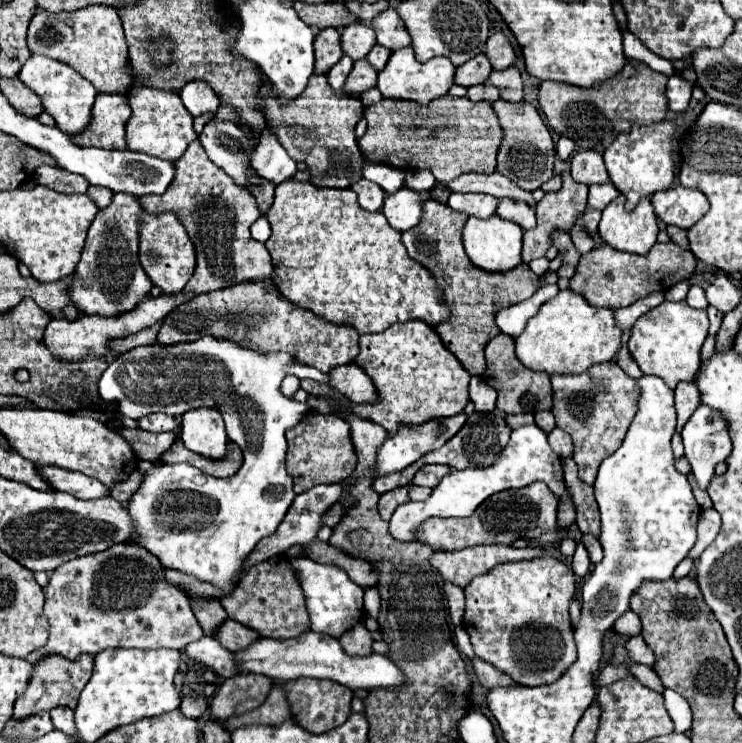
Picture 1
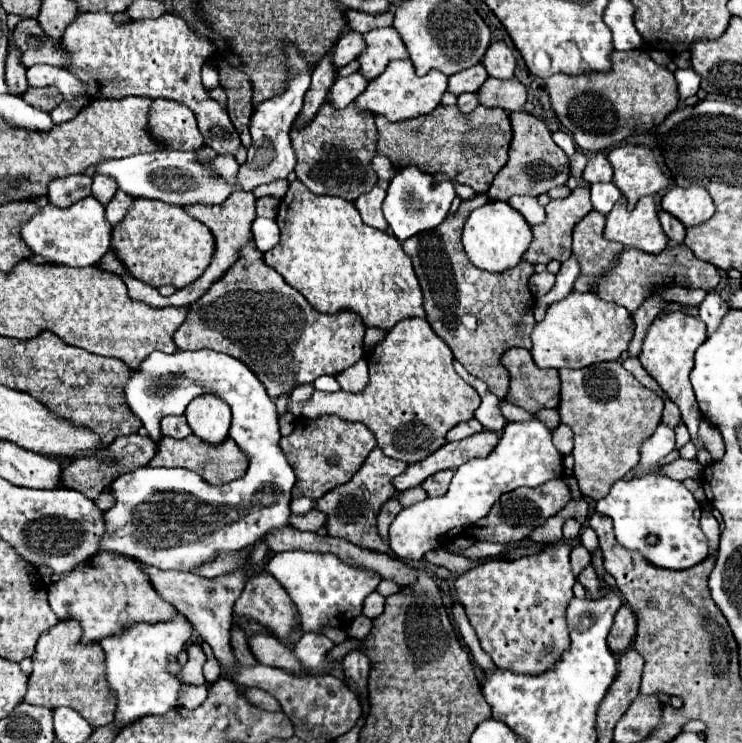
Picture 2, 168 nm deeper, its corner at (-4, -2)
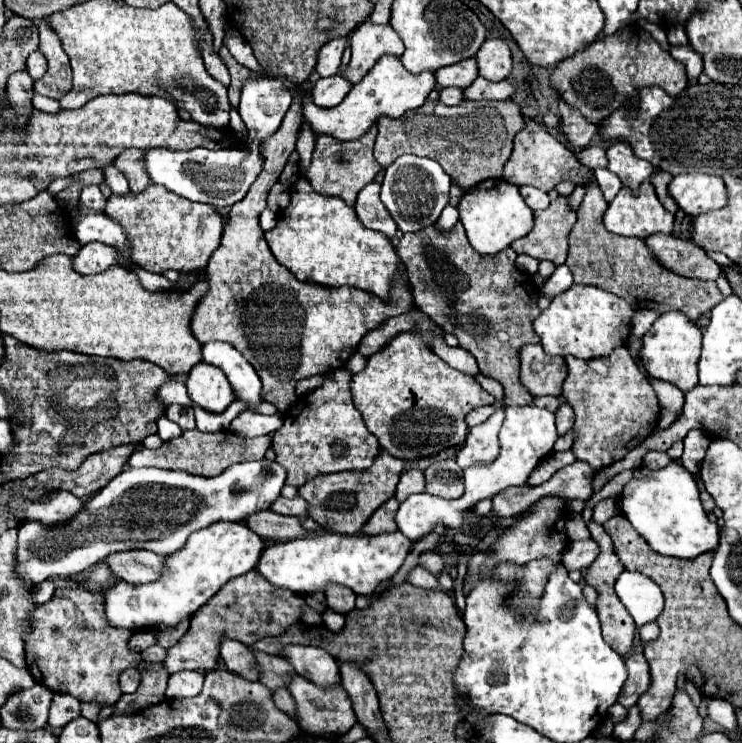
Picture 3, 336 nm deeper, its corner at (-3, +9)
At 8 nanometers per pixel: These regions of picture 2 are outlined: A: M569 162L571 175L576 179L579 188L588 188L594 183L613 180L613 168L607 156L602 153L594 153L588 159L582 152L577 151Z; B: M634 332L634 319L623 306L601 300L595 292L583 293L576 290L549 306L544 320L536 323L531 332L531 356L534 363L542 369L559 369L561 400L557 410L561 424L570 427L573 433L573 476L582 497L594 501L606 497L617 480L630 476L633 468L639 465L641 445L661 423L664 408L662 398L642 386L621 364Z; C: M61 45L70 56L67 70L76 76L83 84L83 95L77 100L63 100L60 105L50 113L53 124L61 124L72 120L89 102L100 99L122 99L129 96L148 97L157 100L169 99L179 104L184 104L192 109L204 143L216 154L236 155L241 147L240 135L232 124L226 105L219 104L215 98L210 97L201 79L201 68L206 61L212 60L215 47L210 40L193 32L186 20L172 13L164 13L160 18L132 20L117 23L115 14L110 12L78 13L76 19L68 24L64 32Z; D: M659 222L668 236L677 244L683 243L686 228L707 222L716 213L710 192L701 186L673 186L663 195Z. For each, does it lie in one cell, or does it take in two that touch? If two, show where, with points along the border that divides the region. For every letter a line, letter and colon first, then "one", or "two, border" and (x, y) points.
A: two, border (588, 159), (584, 164), (582, 176), (589, 184)
B: two, border (620, 360), (598, 361), (580, 368), (564, 367), (559, 369)
C: one
D: two, border (662, 210), (664, 209), (671, 213), (685, 228)

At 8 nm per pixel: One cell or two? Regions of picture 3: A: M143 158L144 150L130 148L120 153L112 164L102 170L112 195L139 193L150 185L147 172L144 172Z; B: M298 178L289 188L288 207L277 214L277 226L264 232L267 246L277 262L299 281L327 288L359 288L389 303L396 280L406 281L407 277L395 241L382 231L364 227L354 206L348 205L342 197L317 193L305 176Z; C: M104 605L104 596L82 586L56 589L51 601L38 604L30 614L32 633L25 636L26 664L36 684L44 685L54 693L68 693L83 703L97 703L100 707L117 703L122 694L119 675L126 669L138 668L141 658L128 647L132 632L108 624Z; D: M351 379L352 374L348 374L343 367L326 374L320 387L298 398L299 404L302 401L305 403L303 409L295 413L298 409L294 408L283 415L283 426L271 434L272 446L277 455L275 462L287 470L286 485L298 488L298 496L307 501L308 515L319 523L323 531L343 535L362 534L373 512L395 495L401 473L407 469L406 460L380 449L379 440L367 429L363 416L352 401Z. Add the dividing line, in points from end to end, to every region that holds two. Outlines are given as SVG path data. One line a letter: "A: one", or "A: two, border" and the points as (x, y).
A: two, border (111, 164), (127, 180), (130, 192)
B: one
C: one
D: two, border (380, 449), (372, 463), (365, 469), (344, 470), (325, 474), (319, 473), (298, 488)

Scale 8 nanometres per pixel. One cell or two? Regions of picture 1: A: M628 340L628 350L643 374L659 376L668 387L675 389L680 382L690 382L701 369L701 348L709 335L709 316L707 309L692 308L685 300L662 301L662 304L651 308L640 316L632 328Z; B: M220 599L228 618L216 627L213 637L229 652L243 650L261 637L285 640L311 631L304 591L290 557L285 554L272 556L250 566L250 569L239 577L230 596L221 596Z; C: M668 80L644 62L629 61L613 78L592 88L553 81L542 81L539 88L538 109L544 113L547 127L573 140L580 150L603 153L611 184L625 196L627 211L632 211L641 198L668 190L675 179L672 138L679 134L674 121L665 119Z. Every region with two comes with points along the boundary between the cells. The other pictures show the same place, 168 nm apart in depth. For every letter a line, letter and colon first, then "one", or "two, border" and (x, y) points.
A: one
B: two, border (228, 618), (230, 617), (243, 625), (251, 627), (261, 636)
C: two, border (665, 119), (646, 124), (633, 123), (621, 132), (603, 152)

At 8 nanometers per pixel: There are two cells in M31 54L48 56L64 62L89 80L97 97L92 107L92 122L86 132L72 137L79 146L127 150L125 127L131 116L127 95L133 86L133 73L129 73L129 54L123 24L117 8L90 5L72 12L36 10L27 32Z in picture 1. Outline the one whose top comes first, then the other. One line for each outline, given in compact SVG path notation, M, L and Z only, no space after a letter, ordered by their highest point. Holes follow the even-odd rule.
M90 5L72 12L36 10L27 32L31 54L48 56L64 62L94 85L96 93L128 93L133 86L133 73L129 73L129 54L123 24L117 8Z
M97 93L92 107L92 122L86 132L72 137L79 146L127 150L125 127L131 116L127 95Z

